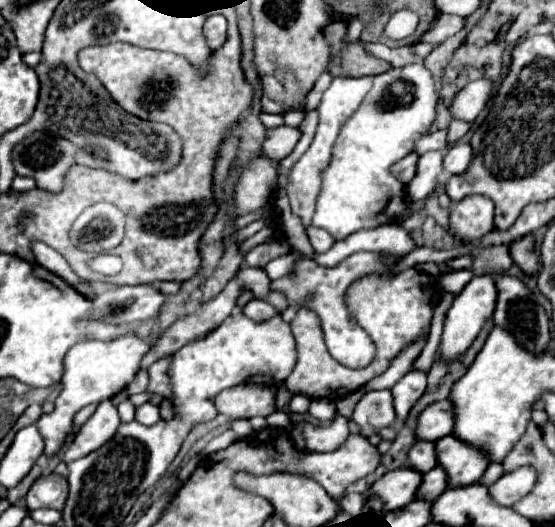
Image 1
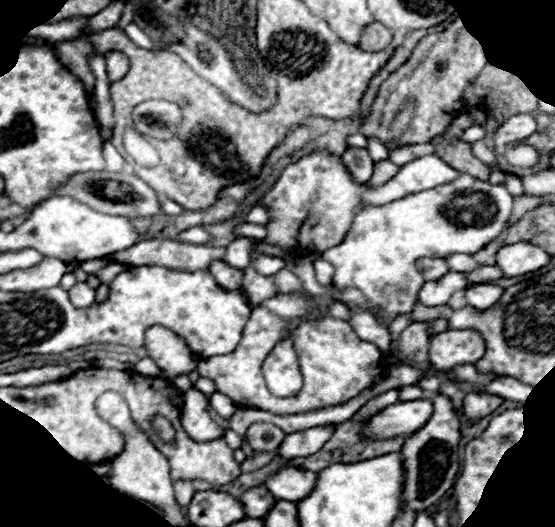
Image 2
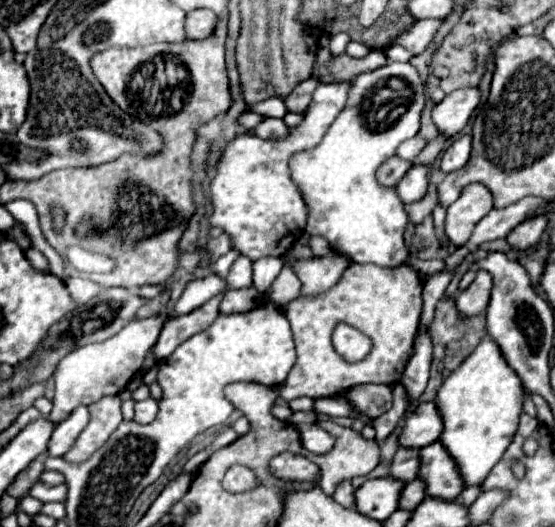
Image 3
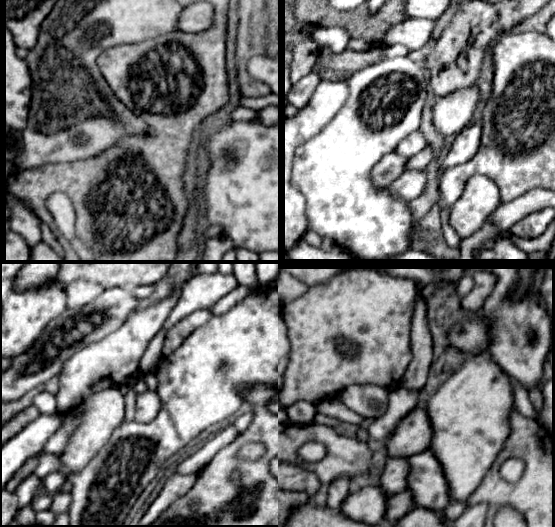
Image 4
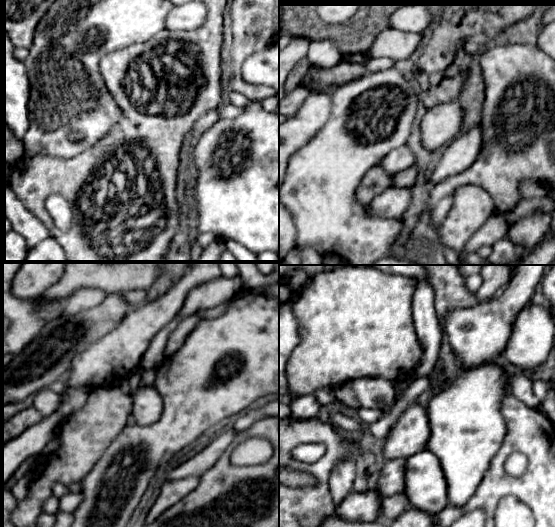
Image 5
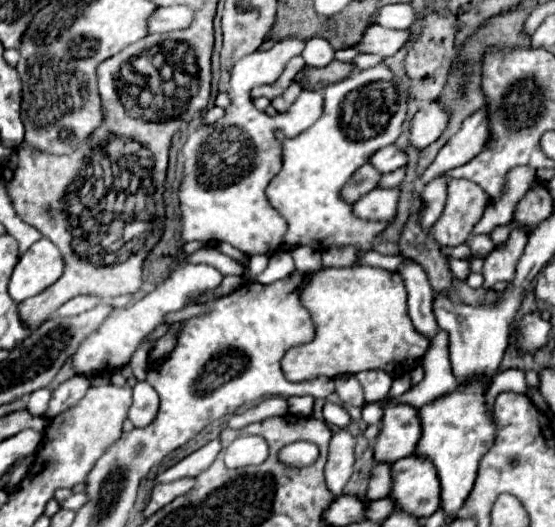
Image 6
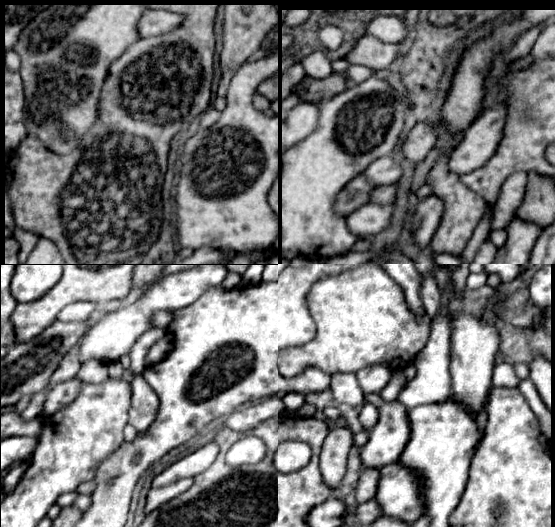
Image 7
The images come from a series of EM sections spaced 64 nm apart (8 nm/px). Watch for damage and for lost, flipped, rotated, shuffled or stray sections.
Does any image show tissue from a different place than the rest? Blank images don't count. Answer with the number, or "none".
none

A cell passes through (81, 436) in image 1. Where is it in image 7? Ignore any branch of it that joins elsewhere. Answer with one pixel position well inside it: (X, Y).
(73, 441)

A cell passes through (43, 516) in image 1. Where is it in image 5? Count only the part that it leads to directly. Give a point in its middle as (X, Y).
(71, 501)

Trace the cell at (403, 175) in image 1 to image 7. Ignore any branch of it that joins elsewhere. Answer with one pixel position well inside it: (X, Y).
(356, 195)

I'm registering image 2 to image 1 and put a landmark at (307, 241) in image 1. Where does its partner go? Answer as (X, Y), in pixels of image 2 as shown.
(315, 265)

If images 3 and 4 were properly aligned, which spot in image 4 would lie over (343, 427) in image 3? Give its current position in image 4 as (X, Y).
(340, 432)

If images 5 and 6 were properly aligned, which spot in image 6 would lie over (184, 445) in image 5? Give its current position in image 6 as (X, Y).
(180, 446)

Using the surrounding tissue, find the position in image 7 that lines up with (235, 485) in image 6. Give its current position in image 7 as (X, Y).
(235, 486)

